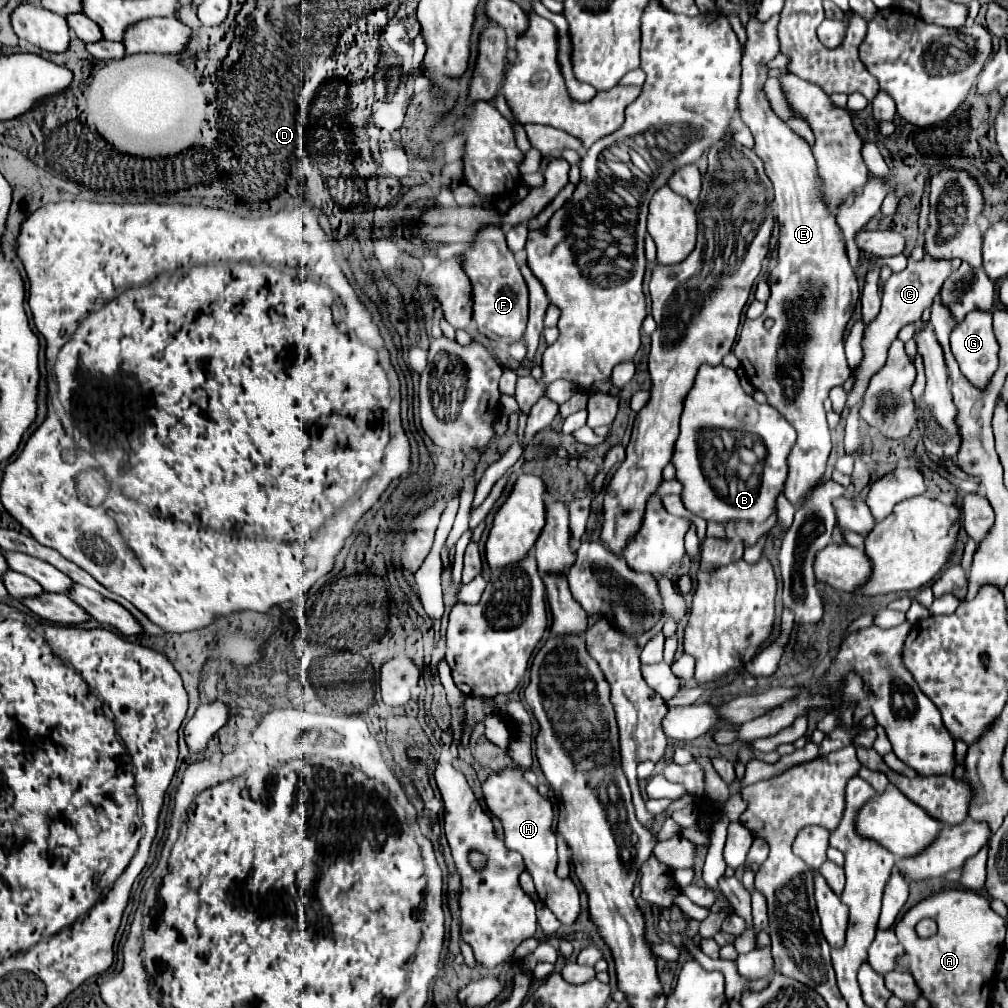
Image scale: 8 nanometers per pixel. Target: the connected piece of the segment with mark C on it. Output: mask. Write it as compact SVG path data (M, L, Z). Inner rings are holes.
M924 257L920 261L908 259L908 267L904 271L900 271L900 273L894 273L888 279L888 283L884 285L884 293L882 293L882 309L880 309L878 317L870 323L870 327L864 331L864 337L862 337L864 361L856 369L856 387L854 387L852 393L848 393L846 407L854 407L860 401L862 393L866 391L866 385L868 385L870 377L884 365L888 347L896 339L898 331L904 325L918 321L918 317L922 317L922 313L926 309L931 311L934 297L938 295L940 287L950 277L950 273L960 267L960 263L962 263L960 259L932 259L932 257Z

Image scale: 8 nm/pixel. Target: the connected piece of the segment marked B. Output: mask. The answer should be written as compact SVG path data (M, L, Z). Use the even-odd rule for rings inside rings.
M702 365L696 375L694 387L690 389L684 401L680 439L676 441L674 455L672 455L672 463L676 467L676 479L684 485L680 495L684 507L702 519L716 521L720 525L724 525L726 521L760 523L768 519L776 511L776 497L784 489L784 481L788 477L788 455L794 443L796 443L794 427L772 405L768 403L760 405L750 395L746 395L736 371L724 365L716 365L716 367ZM718 429L726 429L726 443L722 441L722 437L716 437L714 441L710 441L710 455L702 455L702 447L698 445L700 433L718 431ZM732 431L756 435L758 441L754 437L746 439L746 447L742 447L736 443L736 437L732 437ZM730 449L736 449L734 453L742 455L744 465L758 467L758 471L756 473L752 471L752 475L742 477L736 471L736 465L722 463L720 459L724 457L728 461ZM758 455L764 455L764 457L760 459ZM706 457L712 457L712 459L720 457L720 459L712 461Z

